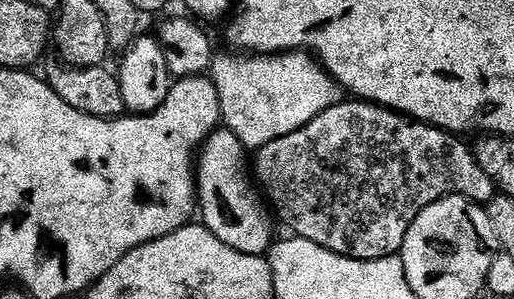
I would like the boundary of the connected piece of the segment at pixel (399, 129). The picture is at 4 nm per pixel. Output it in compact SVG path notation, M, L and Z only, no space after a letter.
M345 98L301 129L256 149L253 168L266 198L273 203L276 219L280 223L282 220L294 237L352 260L378 260L400 253L411 222L431 202L445 196L462 196L484 206L493 199L493 180L479 166L472 147L461 140L460 135L400 116L381 104Z

